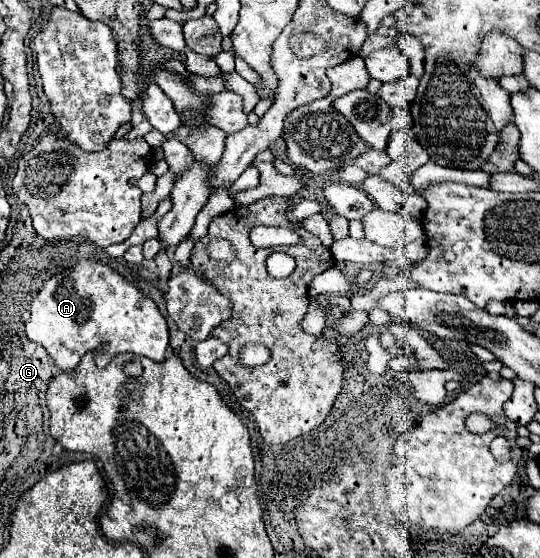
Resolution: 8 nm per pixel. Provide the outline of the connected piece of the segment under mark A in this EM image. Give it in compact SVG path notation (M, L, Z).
M83 258L75 266L59 270L41 284L31 312L35 320L31 318L27 324L27 336L47 350L59 370L75 370L83 354L97 352L101 344L109 344L109 348L105 354L97 352L97 366L105 366L119 352L141 354L155 362L165 360L169 328L159 306L107 264Z

